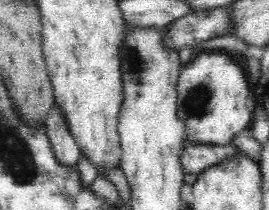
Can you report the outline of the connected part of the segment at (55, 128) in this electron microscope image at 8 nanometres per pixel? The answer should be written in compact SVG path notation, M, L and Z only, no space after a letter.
M53 105L48 111L48 122L45 126L56 161L60 162L60 165L76 165L81 154L76 141L68 131L68 125L66 125L58 105Z

